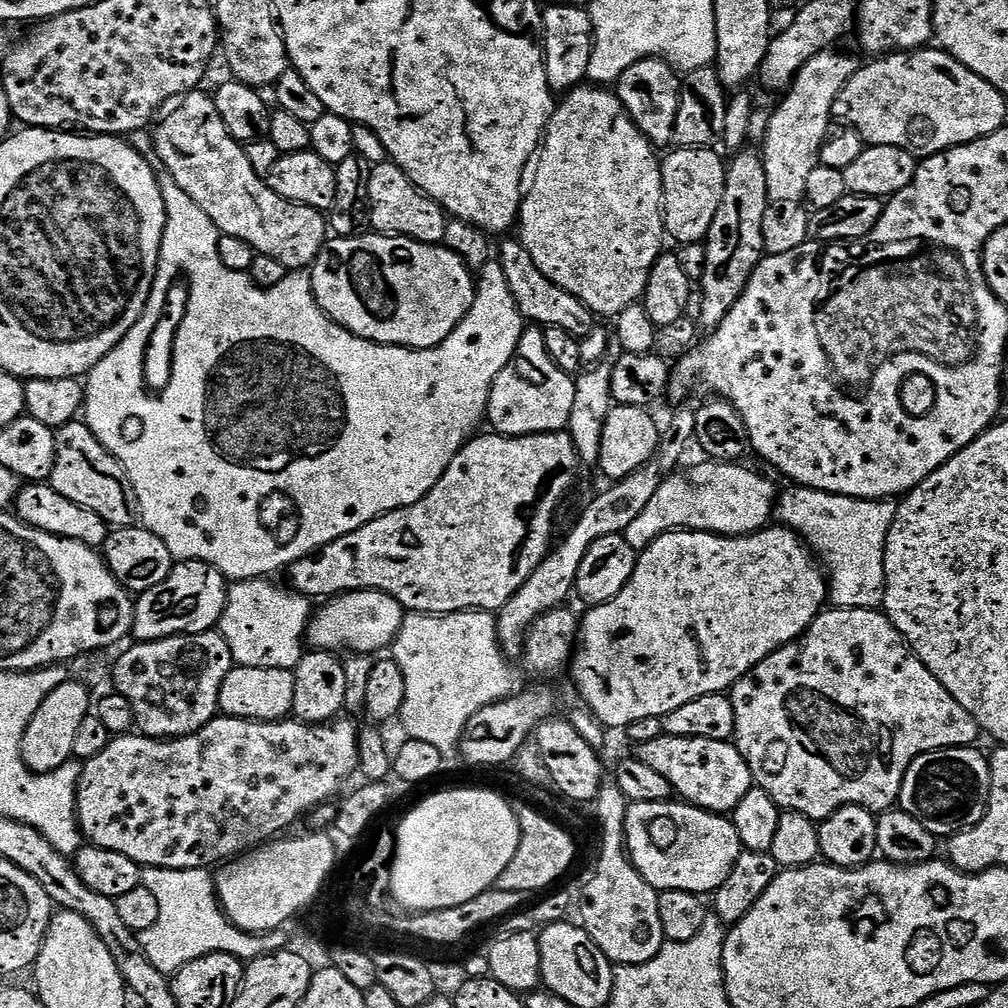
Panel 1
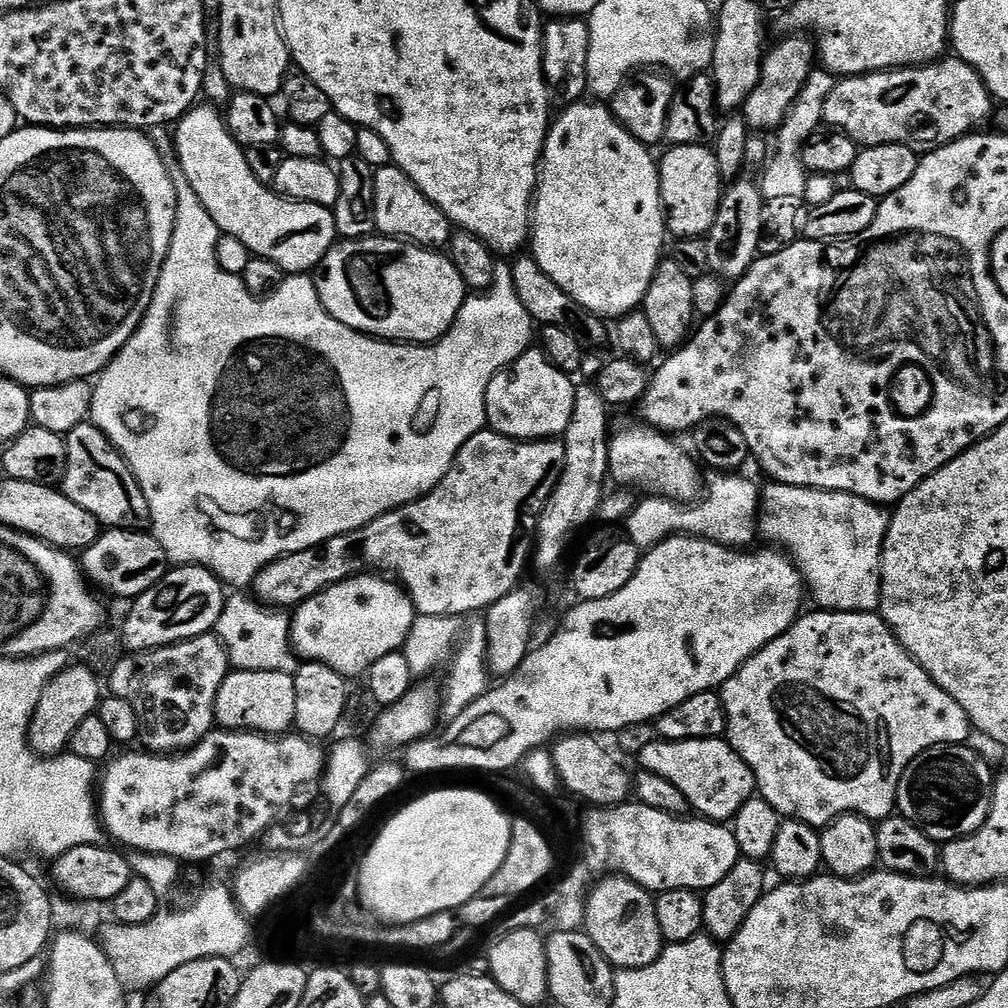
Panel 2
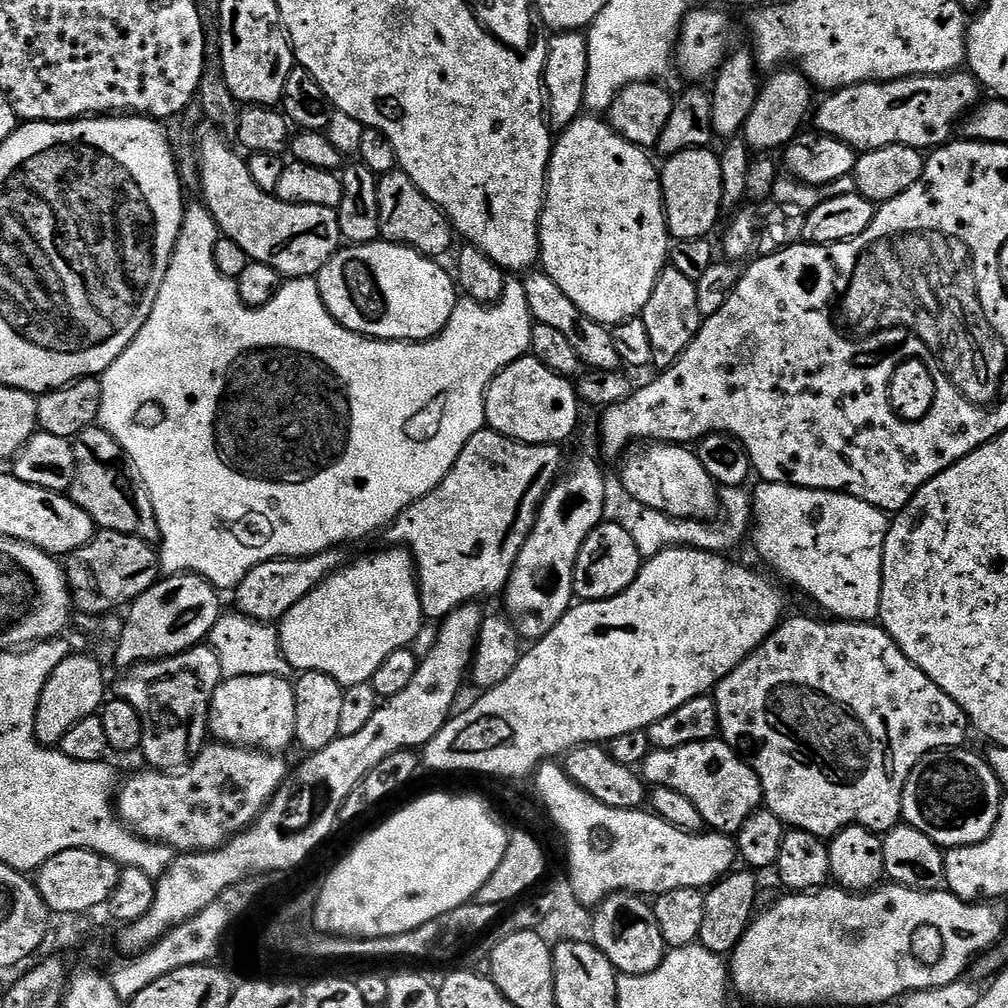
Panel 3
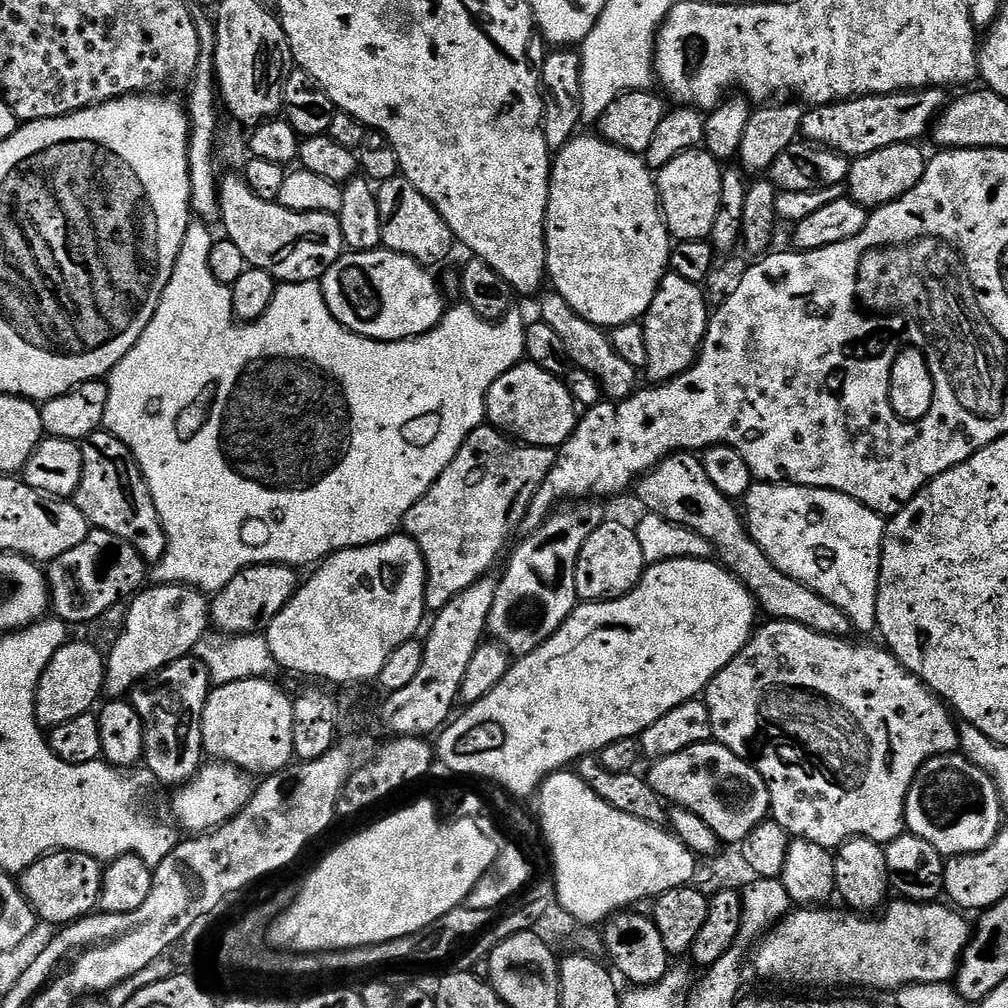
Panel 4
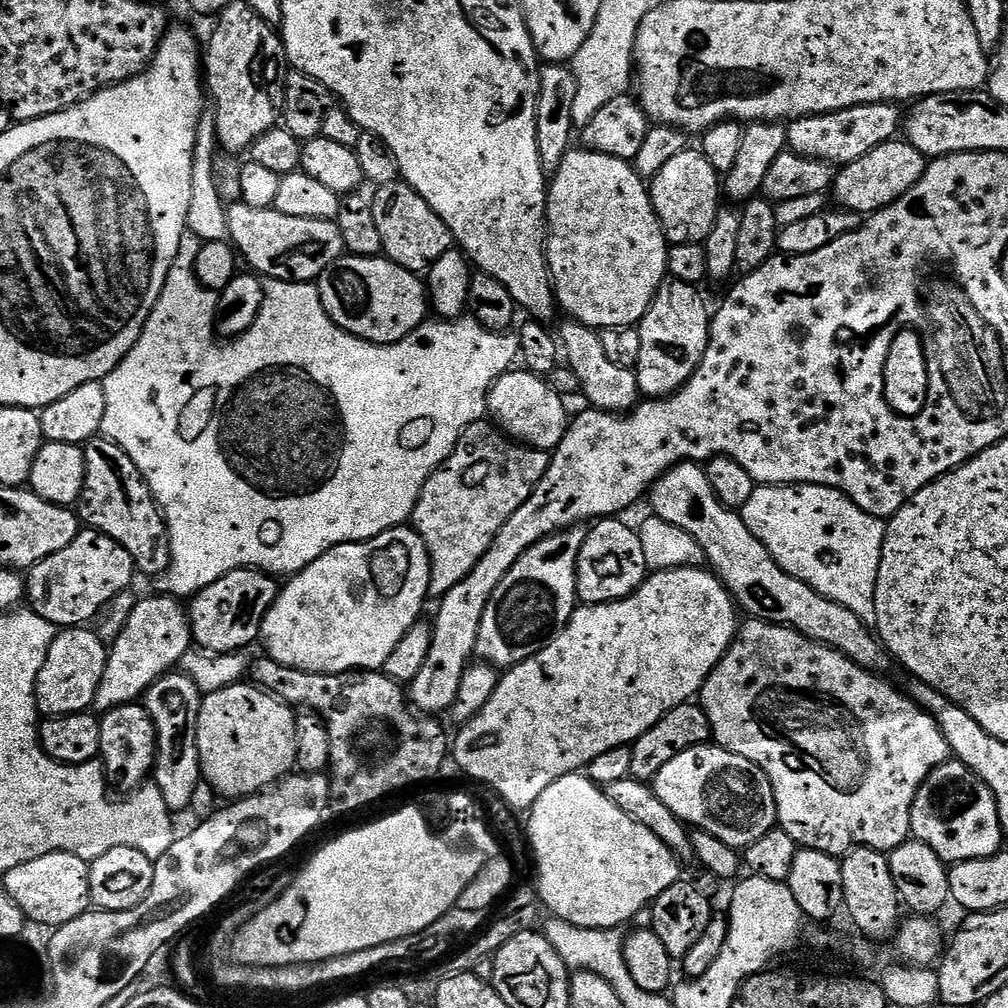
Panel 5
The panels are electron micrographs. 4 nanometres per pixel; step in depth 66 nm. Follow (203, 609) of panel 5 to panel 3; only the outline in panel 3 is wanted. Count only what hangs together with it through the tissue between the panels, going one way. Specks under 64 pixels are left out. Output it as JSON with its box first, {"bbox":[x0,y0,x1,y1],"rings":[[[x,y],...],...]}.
{"bbox":[234,548,346,622],"rings":[[[327,548],[325,552],[316,552],[313,556],[267,560],[254,566],[234,589],[236,604],[240,607],[237,608],[239,615],[261,622],[283,620],[295,604],[310,594],[310,590],[314,590],[331,572],[345,563],[346,557],[342,553],[340,548]]]}

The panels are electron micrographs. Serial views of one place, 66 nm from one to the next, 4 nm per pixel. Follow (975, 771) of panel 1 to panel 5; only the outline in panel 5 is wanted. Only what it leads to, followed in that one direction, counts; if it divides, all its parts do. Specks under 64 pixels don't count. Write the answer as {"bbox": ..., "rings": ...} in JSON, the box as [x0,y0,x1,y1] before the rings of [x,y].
{"bbox":[912,758,1006,865],"rings":[[[949,758],[924,779],[912,807],[912,836],[949,865],[992,856],[1001,851],[1000,843],[1006,840],[990,786],[955,758]]]}

